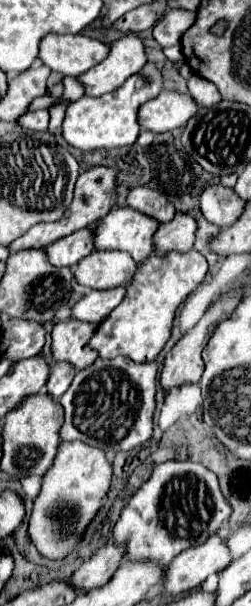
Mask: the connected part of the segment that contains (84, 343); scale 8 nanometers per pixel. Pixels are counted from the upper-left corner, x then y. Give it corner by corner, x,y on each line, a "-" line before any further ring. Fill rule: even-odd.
72,317
58,321
52,331
54,361
70,361
76,369
88,367
98,357
94,349
88,349
88,341
96,327
98,325
90,321
72,321

